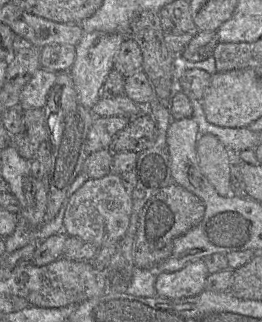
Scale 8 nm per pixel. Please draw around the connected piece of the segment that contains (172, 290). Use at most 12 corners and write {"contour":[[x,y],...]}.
{"contour":[[204,260],[156,273],[156,295],[200,294],[209,272]]}

